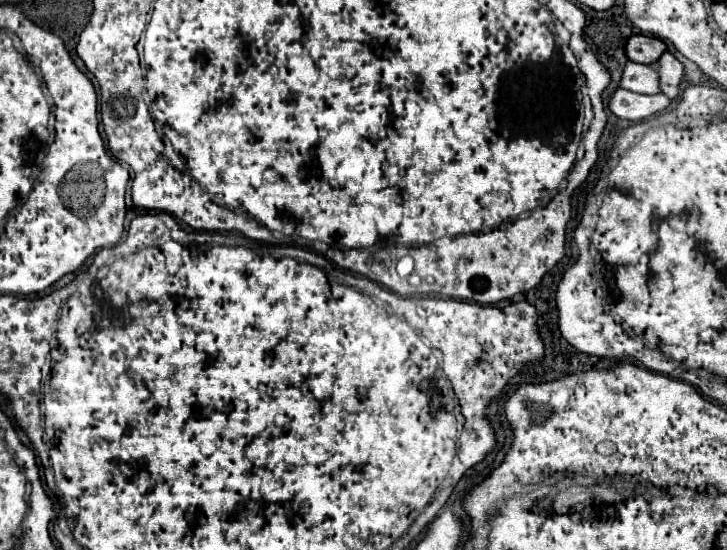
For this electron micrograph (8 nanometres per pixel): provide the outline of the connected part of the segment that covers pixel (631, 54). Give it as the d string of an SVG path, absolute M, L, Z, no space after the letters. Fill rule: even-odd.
M632 35L626 41L626 57L634 63L646 63L652 65L660 59L660 53L666 51L666 45L660 39L646 37L646 35Z

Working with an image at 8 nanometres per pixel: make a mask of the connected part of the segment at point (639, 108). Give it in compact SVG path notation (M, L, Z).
M616 89L610 99L608 99L608 107L610 111L620 117L620 119L628 119L628 121L642 121L648 119L660 111L664 111L672 101L668 97L664 97L662 93L658 95L638 95L626 89Z

